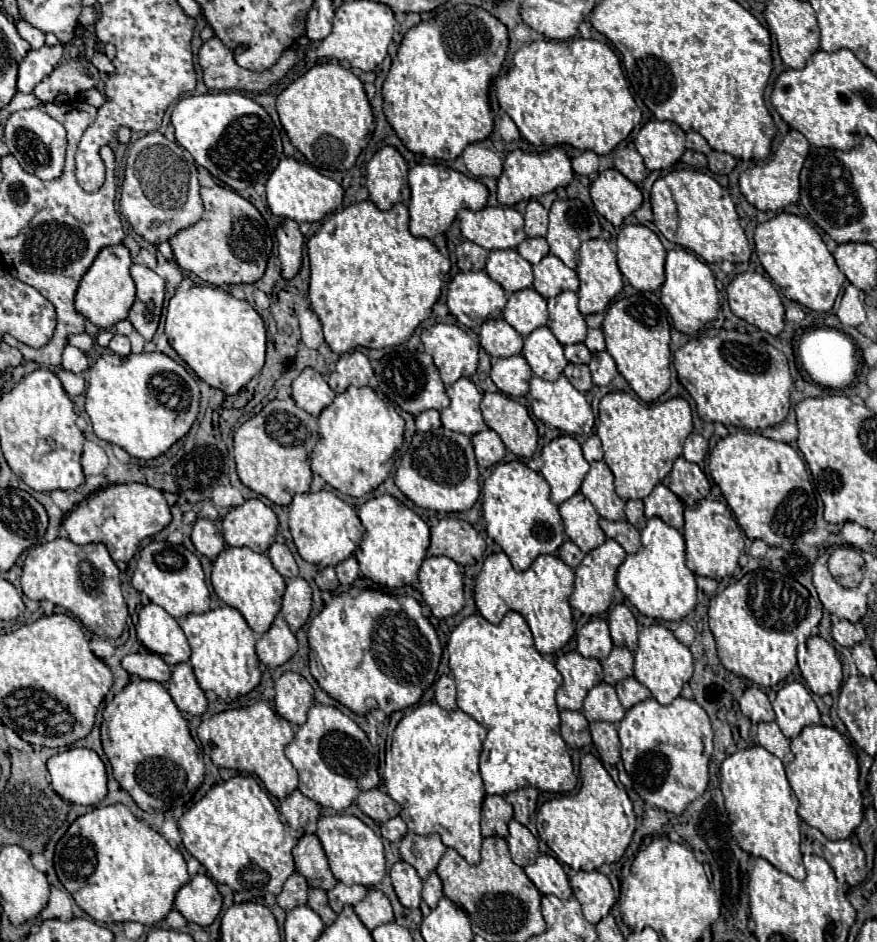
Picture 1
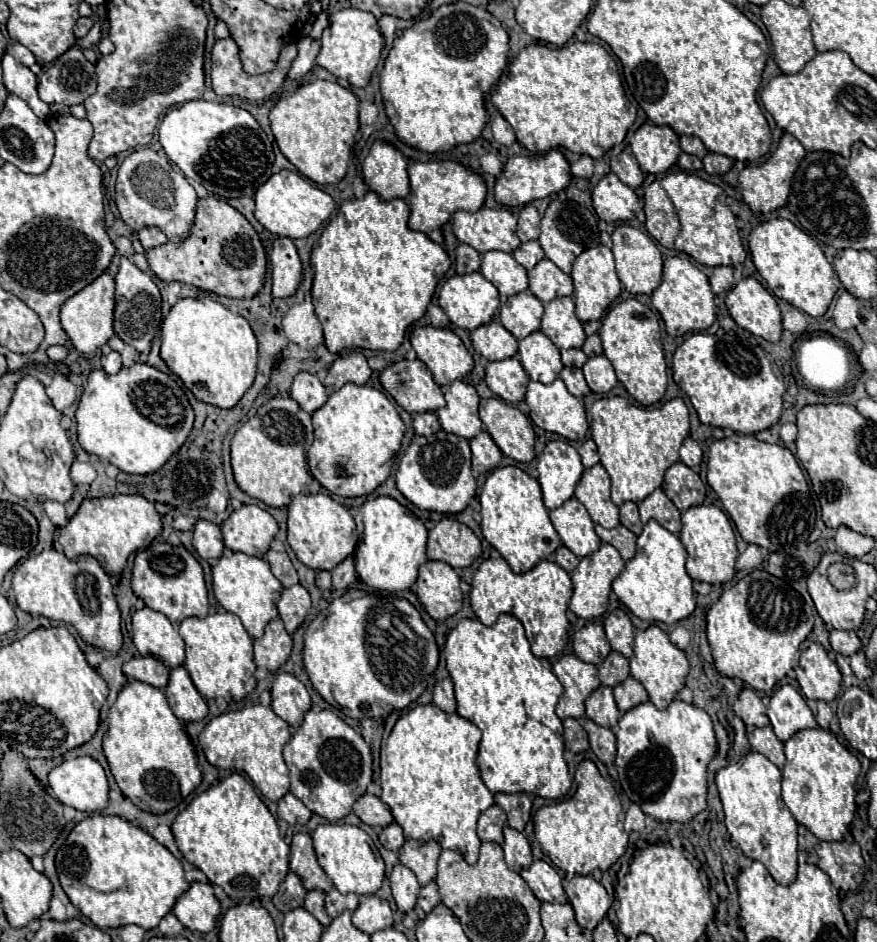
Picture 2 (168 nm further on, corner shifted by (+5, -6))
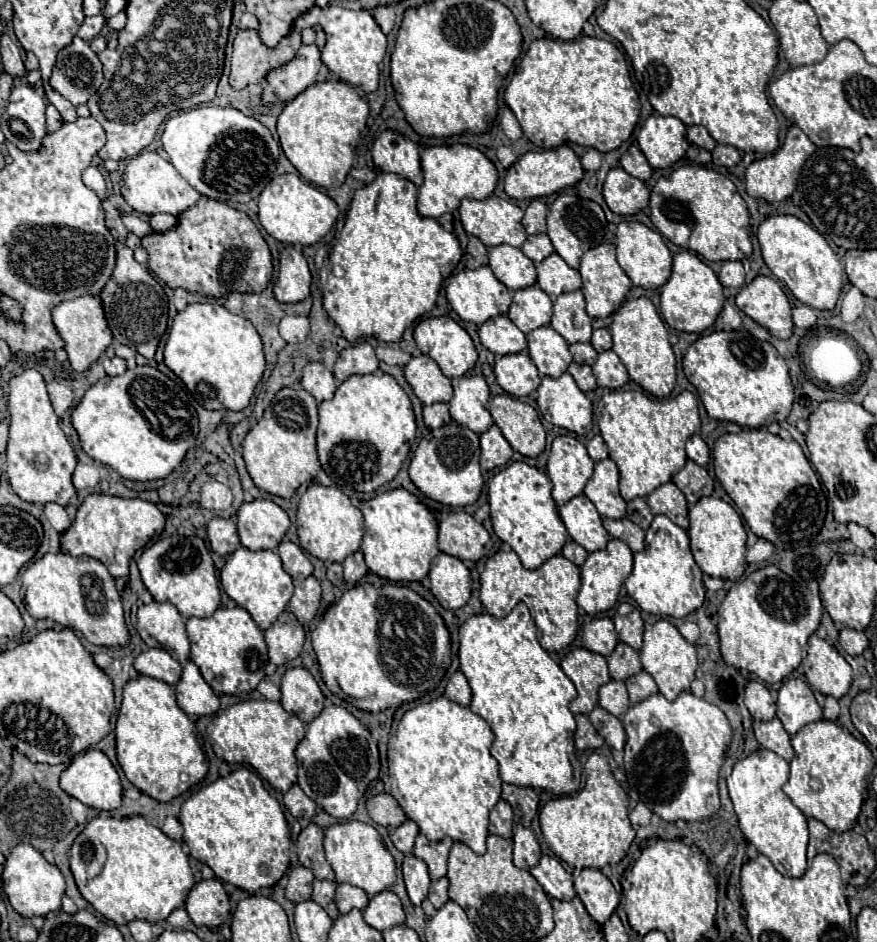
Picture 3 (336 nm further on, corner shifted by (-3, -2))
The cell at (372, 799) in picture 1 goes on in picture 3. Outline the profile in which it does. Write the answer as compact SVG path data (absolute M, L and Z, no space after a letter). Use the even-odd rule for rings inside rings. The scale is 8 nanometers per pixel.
M381 793L367 799L367 811L369 817L383 827L399 827L407 821L407 815L389 793Z

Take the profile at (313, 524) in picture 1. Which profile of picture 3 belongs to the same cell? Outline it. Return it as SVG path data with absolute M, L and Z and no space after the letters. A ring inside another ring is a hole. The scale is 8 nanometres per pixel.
M311 483L303 493L297 511L297 531L299 541L305 551L319 557L321 561L339 561L343 563L351 553L361 547L363 539L363 515L357 507L351 505L349 497L337 487L325 487L319 483Z

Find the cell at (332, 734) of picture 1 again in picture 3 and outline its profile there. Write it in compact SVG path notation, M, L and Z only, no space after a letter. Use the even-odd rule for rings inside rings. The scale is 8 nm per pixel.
M329 705L307 725L305 739L297 745L299 785L331 817L347 819L355 813L369 783L379 775L379 751L367 727L363 727L345 707Z

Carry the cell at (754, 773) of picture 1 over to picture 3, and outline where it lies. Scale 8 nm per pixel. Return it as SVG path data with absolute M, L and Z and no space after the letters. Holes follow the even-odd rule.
M759 749L743 761L737 761L727 788L739 827L743 835L757 847L759 853L767 855L775 869L785 877L801 877L807 869L807 817L793 805L783 793L783 785L789 779L789 763L773 751Z

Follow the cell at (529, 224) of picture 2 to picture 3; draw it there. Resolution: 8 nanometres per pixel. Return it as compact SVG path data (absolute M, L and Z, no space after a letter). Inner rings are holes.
M533 199L525 211L525 217L521 219L525 231L529 235L537 235L537 233L545 233L547 227L545 227L545 219L547 219L547 205Z

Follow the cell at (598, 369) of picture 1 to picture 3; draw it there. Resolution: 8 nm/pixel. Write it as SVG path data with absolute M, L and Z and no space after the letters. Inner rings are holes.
M605 351L597 357L593 365L593 375L597 379L597 385L607 387L607 389L619 389L621 385L629 381L625 365L613 351Z

